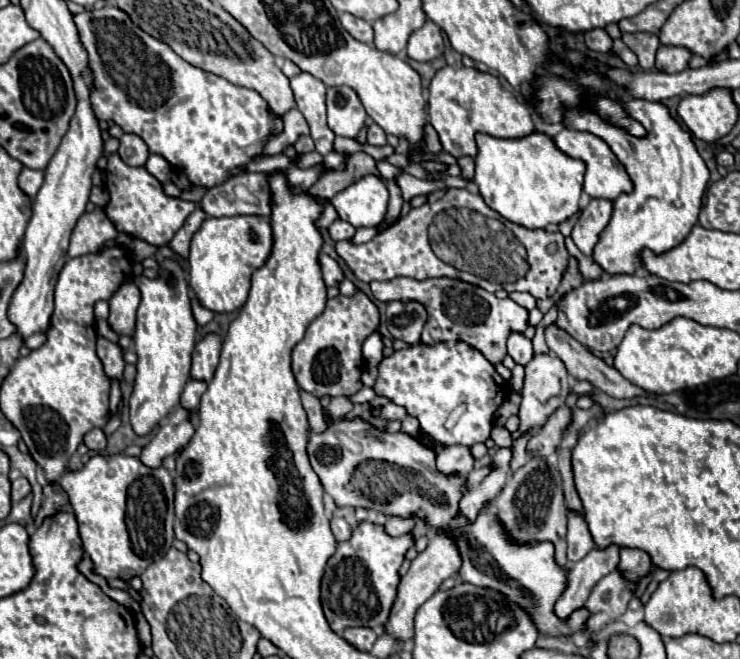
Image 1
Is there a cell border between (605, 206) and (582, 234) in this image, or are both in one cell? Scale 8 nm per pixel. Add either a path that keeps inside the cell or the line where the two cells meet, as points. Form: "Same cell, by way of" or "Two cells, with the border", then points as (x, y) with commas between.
Same cell, by way of (604, 218)

